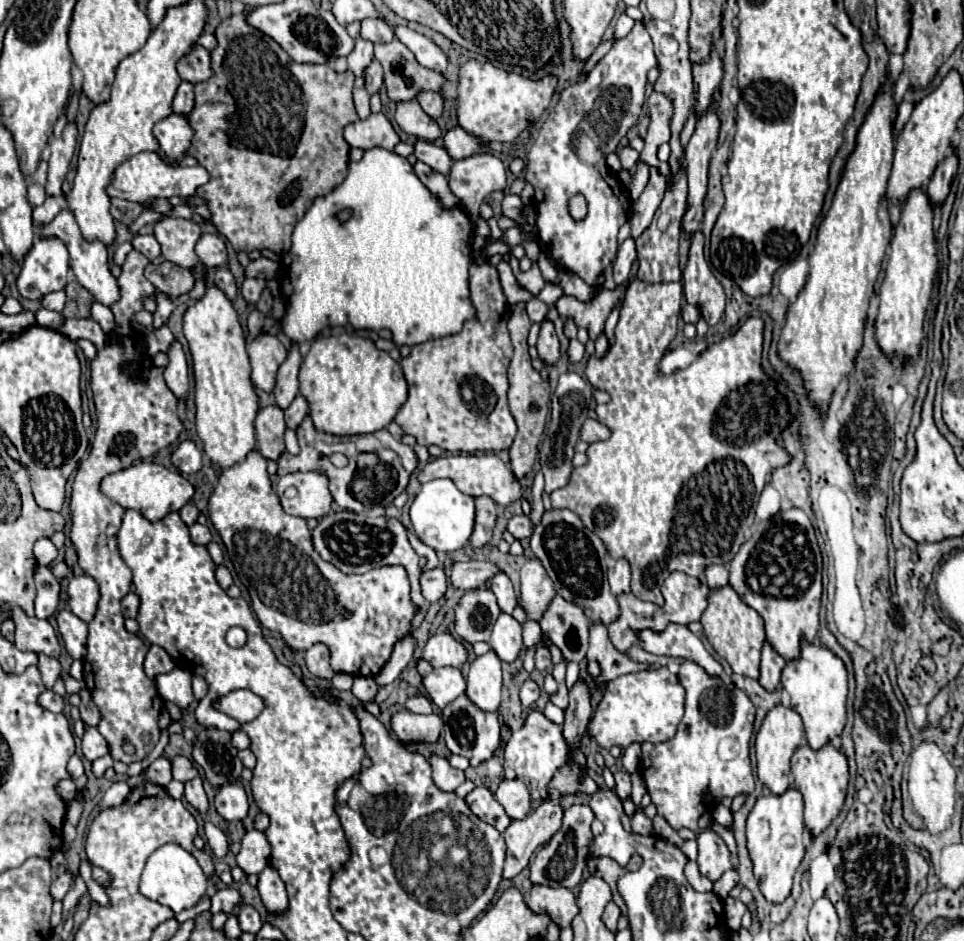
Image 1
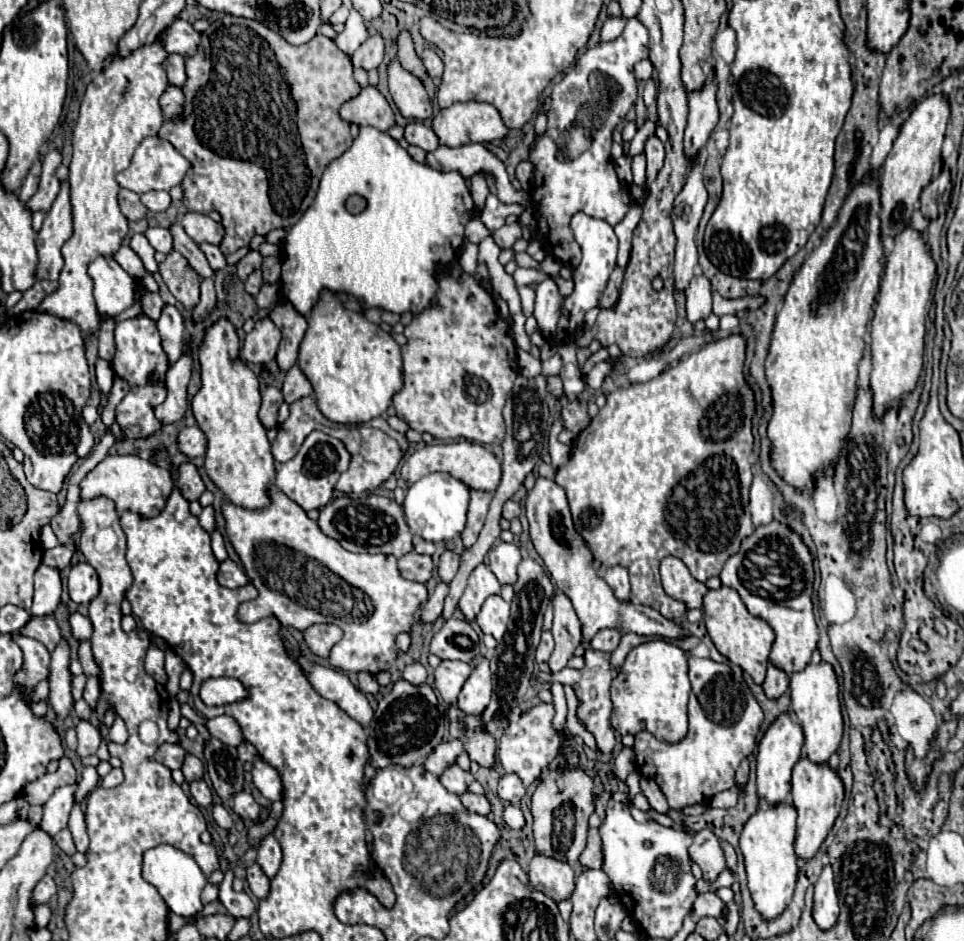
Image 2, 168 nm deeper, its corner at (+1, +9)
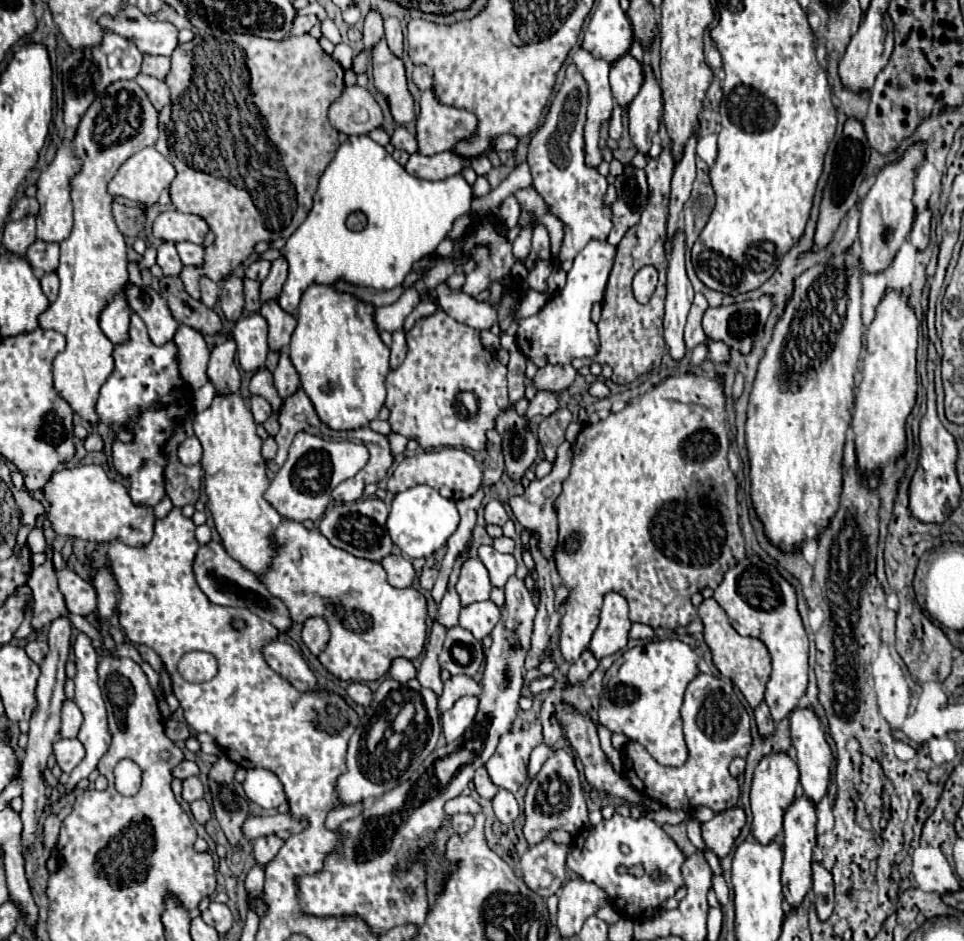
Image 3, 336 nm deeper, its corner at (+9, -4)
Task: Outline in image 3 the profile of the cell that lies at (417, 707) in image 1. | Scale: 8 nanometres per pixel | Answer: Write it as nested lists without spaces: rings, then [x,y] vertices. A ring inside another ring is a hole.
[[[397,657],[391,661],[391,667],[389,667],[389,677],[399,681],[399,683],[407,683],[407,679],[413,679],[417,675],[413,663],[405,657]]]

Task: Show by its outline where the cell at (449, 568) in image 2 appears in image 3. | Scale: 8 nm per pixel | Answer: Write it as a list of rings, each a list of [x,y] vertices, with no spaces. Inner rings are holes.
[[[423,567],[421,575],[419,575],[419,585],[423,589],[431,589],[433,583],[435,583],[435,579],[437,579],[437,575],[439,575],[439,571],[435,567]]]

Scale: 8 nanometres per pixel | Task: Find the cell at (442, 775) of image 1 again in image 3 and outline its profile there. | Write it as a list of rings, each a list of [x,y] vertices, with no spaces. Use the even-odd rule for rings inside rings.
[[[459,795],[451,801],[445,803],[445,811],[449,817],[453,817],[455,813],[469,813],[469,815],[477,815],[481,811],[479,803],[473,799],[473,797],[467,797],[467,795]]]

